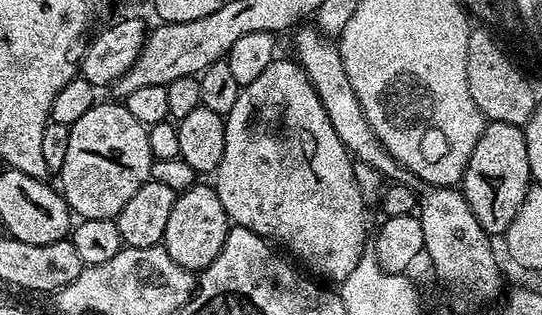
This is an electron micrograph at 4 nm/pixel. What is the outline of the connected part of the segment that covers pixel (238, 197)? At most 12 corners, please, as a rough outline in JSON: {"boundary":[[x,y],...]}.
{"boundary":[[303,66],[224,117],[229,221],[346,279],[366,252],[353,157]]}

